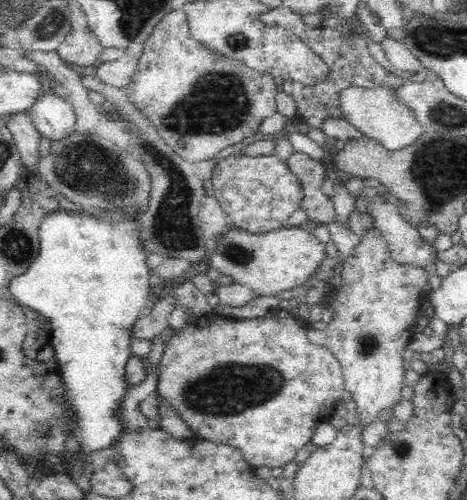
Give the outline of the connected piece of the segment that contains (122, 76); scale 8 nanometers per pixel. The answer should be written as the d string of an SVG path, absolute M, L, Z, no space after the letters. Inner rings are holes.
M144 43L131 45L123 57L111 62L100 62L97 65L96 76L107 85L126 90L133 74L137 71L143 47Z

